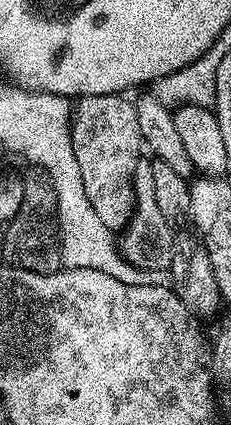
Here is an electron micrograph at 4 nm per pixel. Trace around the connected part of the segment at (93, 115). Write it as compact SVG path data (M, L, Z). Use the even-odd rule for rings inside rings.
M109 93L83 97L73 106L70 138L74 165L80 167L84 179L84 195L92 203L92 211L111 231L126 228L134 211L134 172L136 163L143 160L144 146L140 127L136 127L135 102L125 96Z

